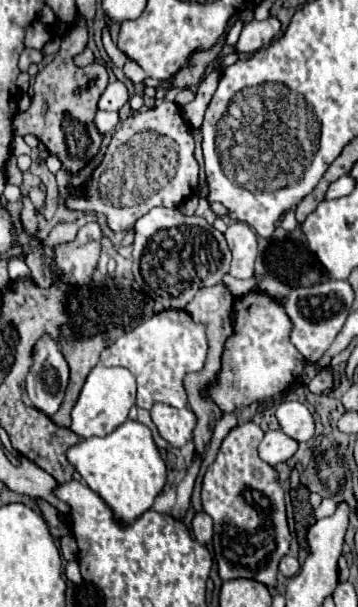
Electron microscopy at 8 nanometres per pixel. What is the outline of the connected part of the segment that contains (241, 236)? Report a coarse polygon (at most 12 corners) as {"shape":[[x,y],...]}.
{"shape":[[245,222],[225,232],[233,252],[231,276],[247,280],[259,254],[257,236]]}

